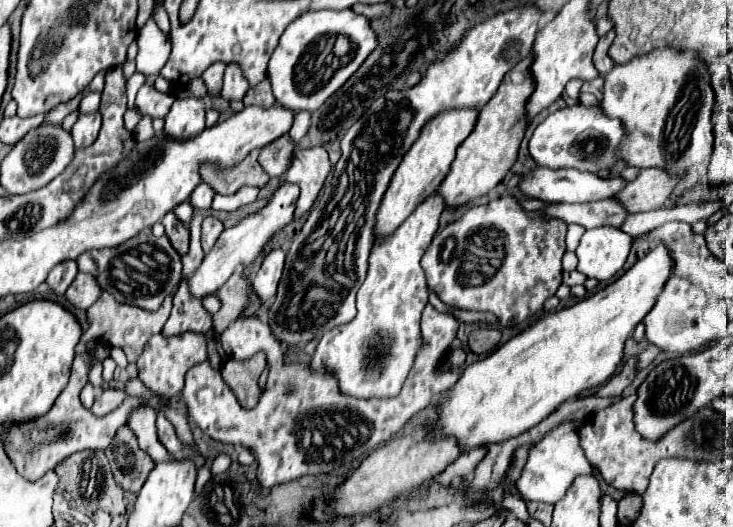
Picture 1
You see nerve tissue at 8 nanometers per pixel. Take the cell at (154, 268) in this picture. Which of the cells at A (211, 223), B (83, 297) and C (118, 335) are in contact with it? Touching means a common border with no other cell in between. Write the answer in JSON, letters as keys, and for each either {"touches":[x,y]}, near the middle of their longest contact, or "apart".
{"A":"apart","B":{"touches":[95,279]},"C":{"touches":[129,304]}}

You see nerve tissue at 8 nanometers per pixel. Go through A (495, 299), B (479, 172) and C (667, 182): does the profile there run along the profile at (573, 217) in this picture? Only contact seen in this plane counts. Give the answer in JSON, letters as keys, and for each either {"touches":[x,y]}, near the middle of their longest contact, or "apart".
{"A":{"touches":[553,218]},"B":"apart","C":{"touches":[622,205]}}

